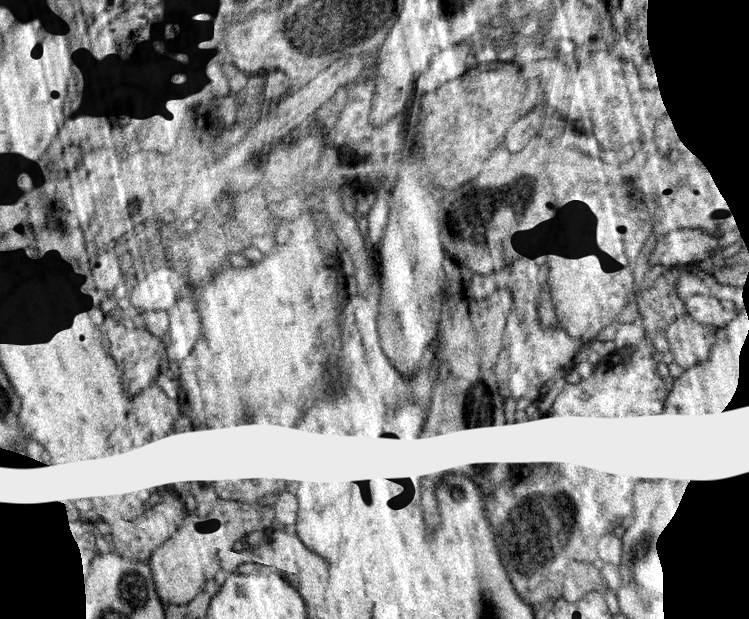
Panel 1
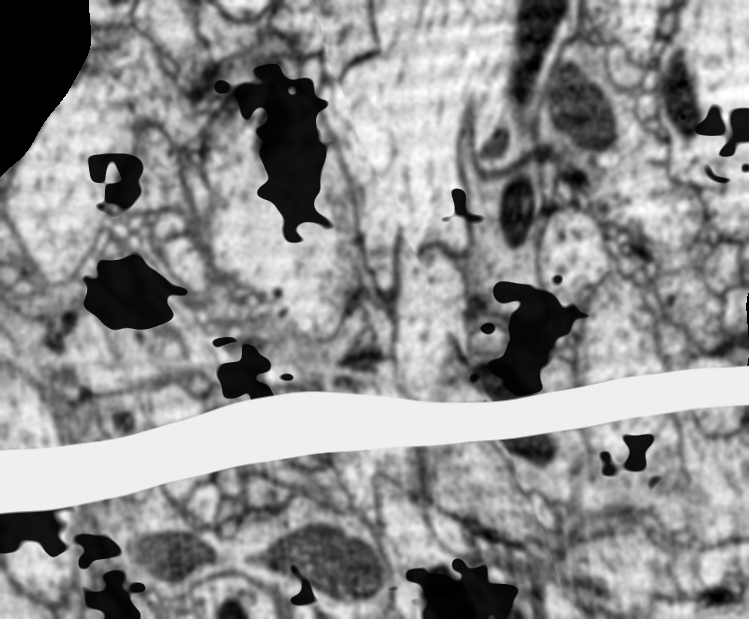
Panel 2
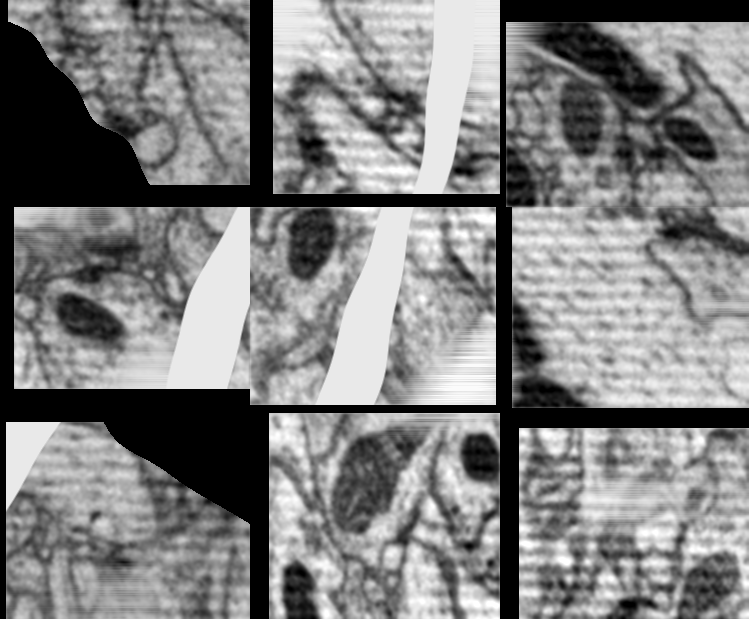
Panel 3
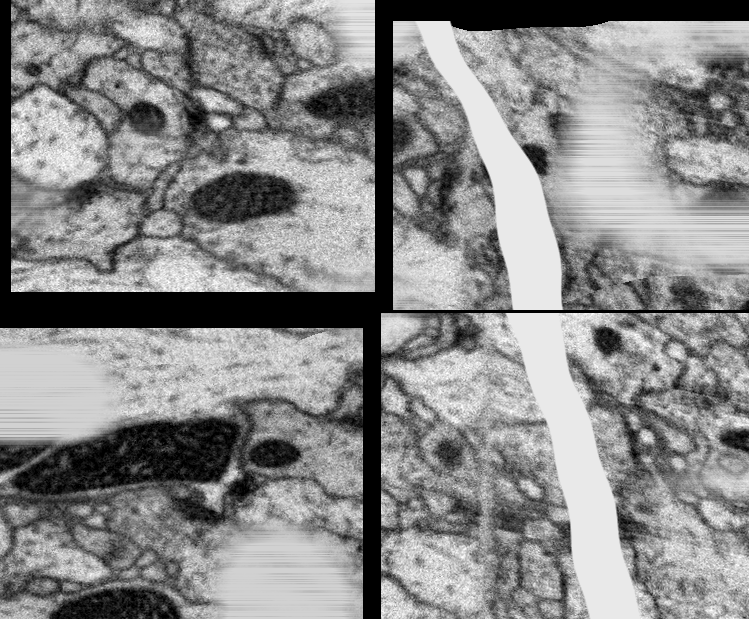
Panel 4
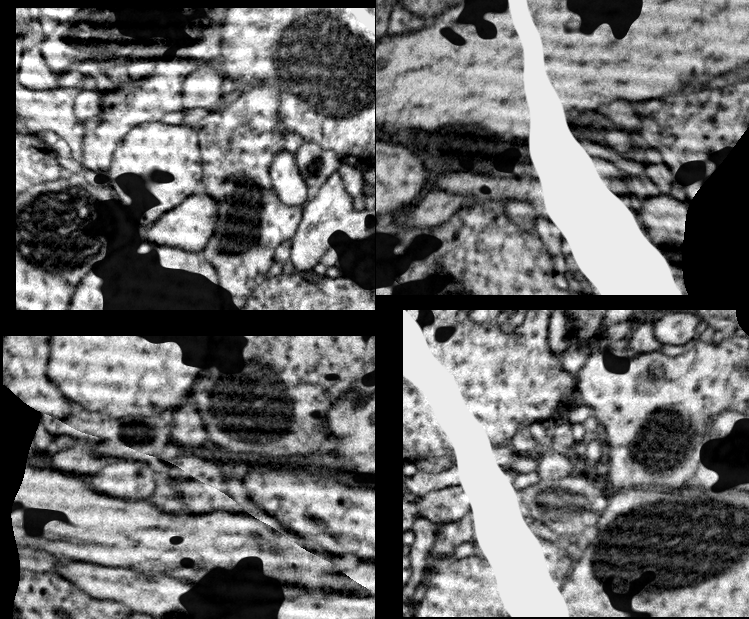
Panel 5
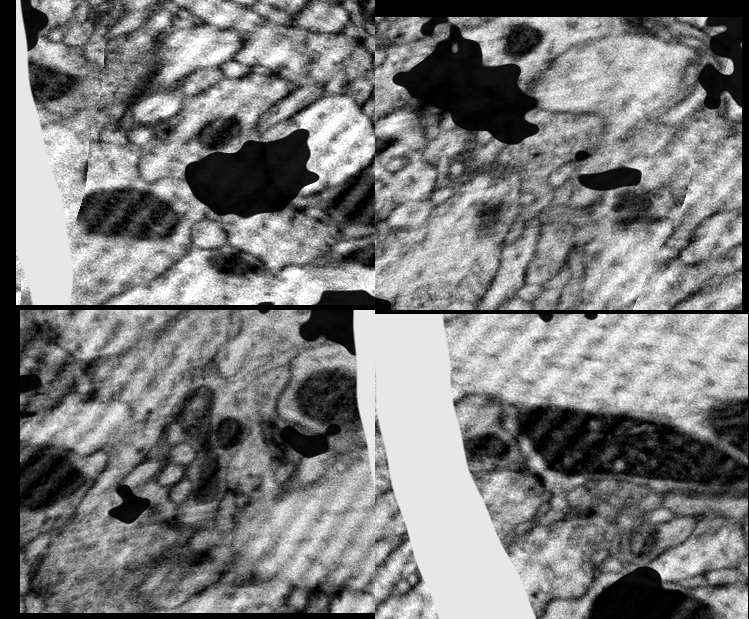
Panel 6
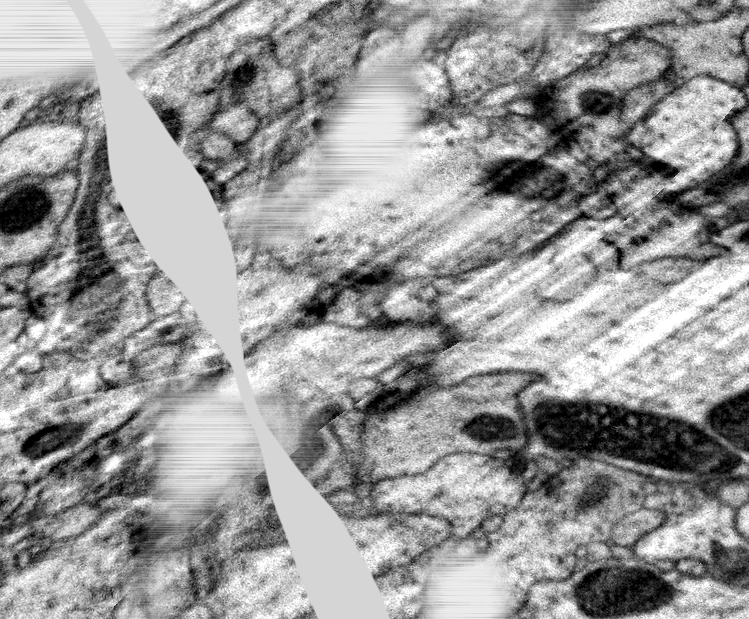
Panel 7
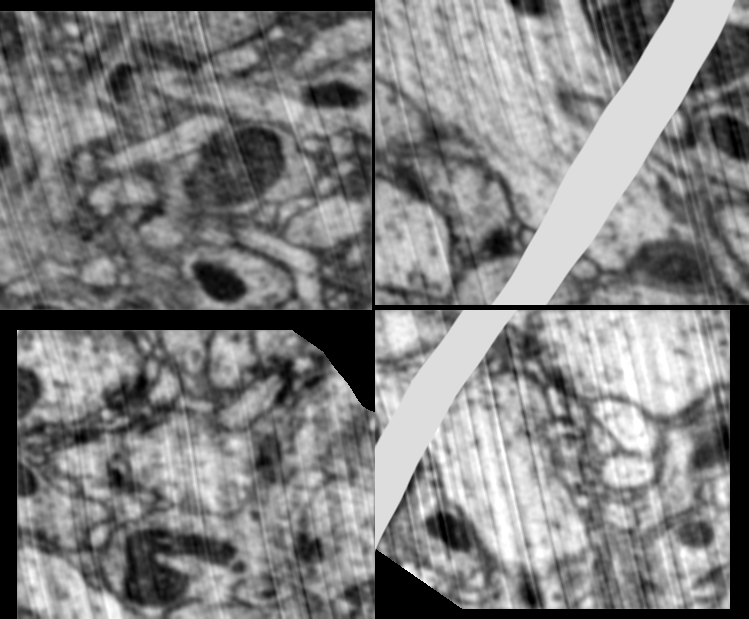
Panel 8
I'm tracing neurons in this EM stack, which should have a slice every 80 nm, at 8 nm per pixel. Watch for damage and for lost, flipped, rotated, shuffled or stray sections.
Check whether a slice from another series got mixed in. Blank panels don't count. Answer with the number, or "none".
5

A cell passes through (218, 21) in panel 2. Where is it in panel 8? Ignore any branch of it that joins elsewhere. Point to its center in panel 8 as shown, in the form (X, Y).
(494, 285)

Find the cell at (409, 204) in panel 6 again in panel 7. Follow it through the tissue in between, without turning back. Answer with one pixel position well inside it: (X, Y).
(75, 520)

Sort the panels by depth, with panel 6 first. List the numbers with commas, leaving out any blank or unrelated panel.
6, 4, 7, 3, 2, 1, 8

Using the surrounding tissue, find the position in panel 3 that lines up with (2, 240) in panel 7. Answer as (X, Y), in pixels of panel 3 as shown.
(475, 490)

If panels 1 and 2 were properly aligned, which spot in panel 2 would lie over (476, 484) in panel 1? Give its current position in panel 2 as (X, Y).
(515, 150)

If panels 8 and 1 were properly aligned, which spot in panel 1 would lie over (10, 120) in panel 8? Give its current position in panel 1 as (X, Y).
(264, 231)

